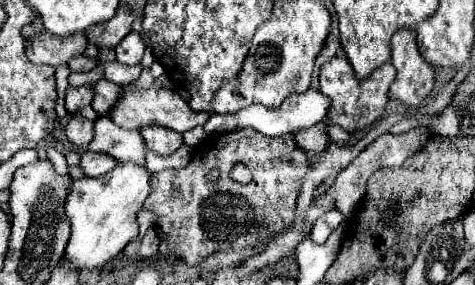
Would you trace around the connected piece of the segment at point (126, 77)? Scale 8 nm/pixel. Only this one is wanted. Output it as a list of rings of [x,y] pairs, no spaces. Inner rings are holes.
[[[103,62],[101,66],[103,66],[103,76],[109,82],[115,82],[119,86],[125,86],[125,84],[137,80],[143,70],[140,64],[130,67],[119,62]]]

